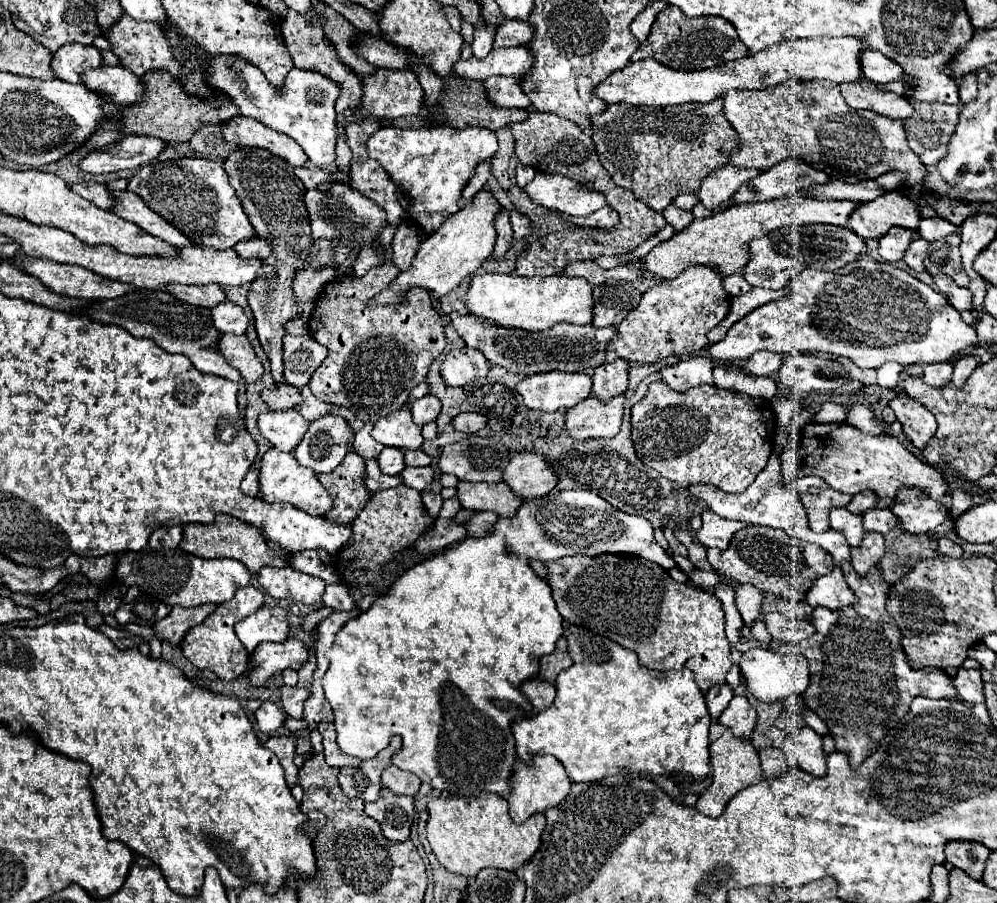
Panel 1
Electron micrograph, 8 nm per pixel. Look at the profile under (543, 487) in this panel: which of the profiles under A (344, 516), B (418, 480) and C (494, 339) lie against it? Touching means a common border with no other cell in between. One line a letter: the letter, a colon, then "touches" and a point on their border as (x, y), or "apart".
A: apart
B: apart
C: apart

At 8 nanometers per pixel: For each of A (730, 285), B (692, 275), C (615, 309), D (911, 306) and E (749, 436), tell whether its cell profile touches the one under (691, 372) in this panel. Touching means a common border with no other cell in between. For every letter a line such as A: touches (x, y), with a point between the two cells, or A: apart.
A: apart
B: touches (691, 354)
C: apart
D: touches (711, 359)
E: touches (687, 389)

